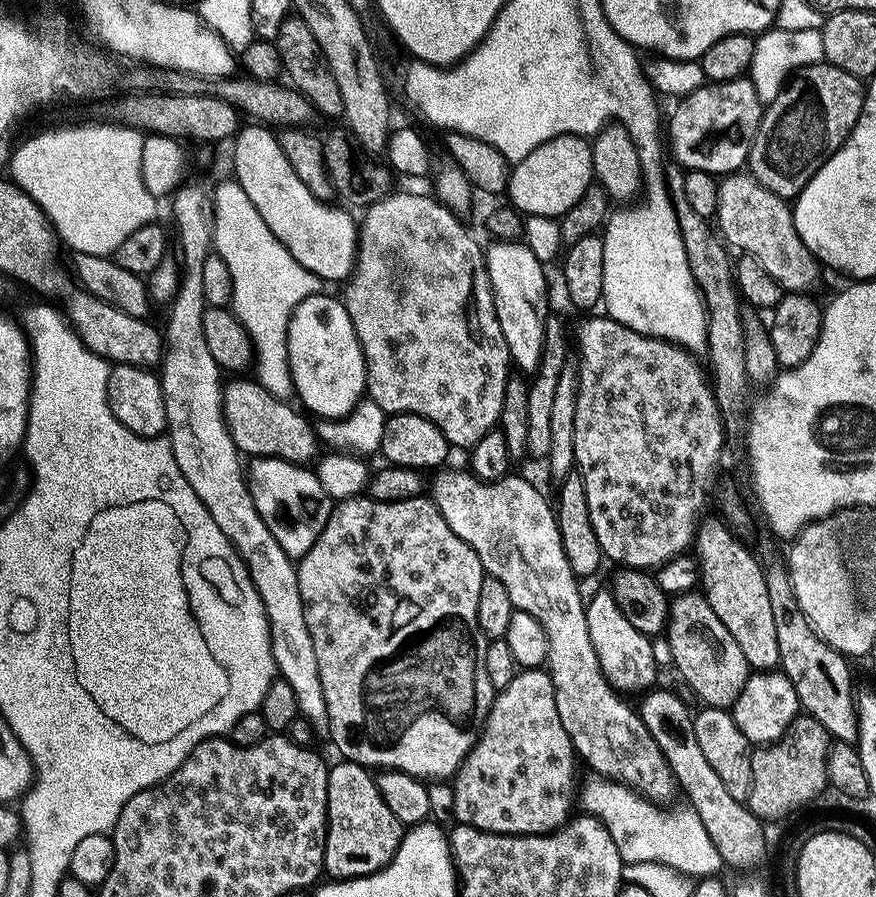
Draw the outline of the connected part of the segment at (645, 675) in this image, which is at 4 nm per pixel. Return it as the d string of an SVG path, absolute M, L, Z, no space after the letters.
M604 590L593 600L587 601L590 640L597 652L598 662L604 669L604 676L612 687L620 694L640 692L651 689L656 680L658 667L654 660L654 650L649 637L638 634L634 626L630 626L630 618L618 606L616 597L611 591Z

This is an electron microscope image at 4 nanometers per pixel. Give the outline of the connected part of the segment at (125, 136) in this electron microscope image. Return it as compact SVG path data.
M80 124L77 128L60 128L57 132L44 132L41 136L36 136L33 140L28 140L20 149L11 157L12 167L10 168L11 179L14 180L20 176L19 188L32 196L34 202L46 214L53 214L52 212L64 212L64 220L68 224L80 224L80 249L84 254L96 254L109 244L112 250L117 250L131 235L134 235L141 228L149 227L156 216L156 206L158 200L153 197L146 188L146 183L143 182L142 170L142 154L145 137L141 135L137 129L131 126L120 124Z

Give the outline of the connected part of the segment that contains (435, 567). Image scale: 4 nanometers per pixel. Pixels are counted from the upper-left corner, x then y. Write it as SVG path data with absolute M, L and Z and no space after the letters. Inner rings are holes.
M357 498L343 501L333 511L318 542L299 561L298 571L306 626L314 642L314 654L318 654L322 694L326 694L327 731L332 732L337 750L344 755L341 757L349 764L361 764L369 770L380 768L378 770L384 772L401 772L423 782L451 781L480 741L481 731L498 695L486 670L489 641L482 638L479 626L479 598L482 596L486 573L478 554L458 534L454 534L432 498L389 504L371 498Z

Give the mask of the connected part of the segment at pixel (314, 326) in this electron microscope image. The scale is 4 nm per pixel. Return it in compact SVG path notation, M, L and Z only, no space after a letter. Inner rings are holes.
M308 294L291 314L288 346L295 395L305 404L303 407L313 417L321 416L324 420L351 417L365 399L368 367L354 322L344 303L337 297L335 300L332 296Z

